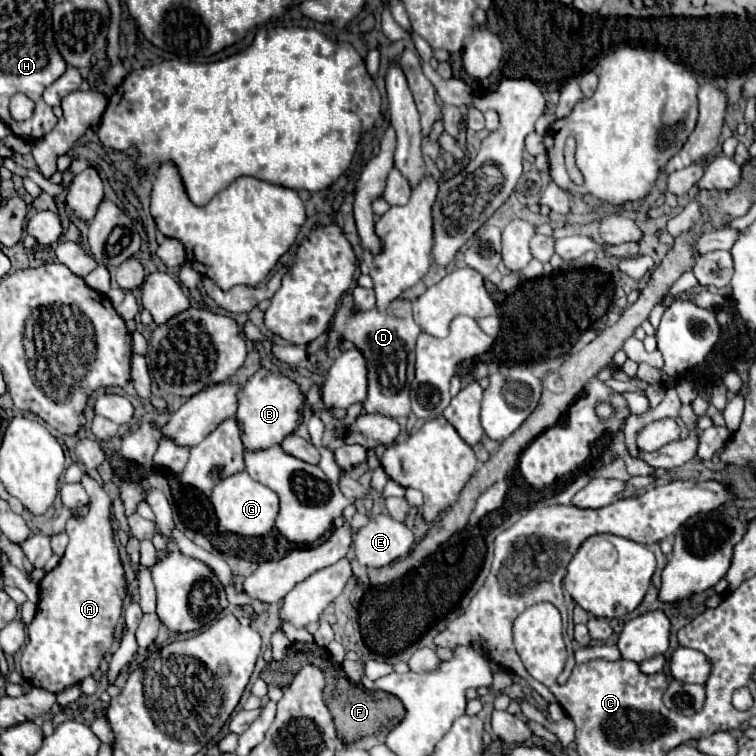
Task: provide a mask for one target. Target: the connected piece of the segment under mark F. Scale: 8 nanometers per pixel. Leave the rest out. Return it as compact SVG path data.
M329 664L329 666L321 666L323 668L323 674L327 678L327 686L323 690L323 700L333 716L333 722L335 722L335 730L339 734L339 738L343 742L353 742L353 740L359 740L367 734L387 734L389 730L393 730L405 716L405 708L403 704L399 702L399 698L395 698L393 694L387 694L383 690L365 690L363 686L357 686L353 684L345 672L335 666L335 664Z

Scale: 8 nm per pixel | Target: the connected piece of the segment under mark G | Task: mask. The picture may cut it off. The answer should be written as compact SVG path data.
M247 472L233 474L231 478L223 478L223 482L215 484L215 490L211 492L211 502L219 520L221 530L235 532L241 536L265 536L271 532L275 524L275 516L279 512L279 498L277 494L255 482Z

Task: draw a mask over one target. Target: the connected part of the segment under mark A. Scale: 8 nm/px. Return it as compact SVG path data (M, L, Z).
M89 476L81 484L91 498L89 512L67 522L67 550L61 562L39 582L37 614L27 626L27 644L21 656L25 680L55 694L97 670L113 642L113 630L121 618L121 606L127 594L125 572L113 542L111 498Z

